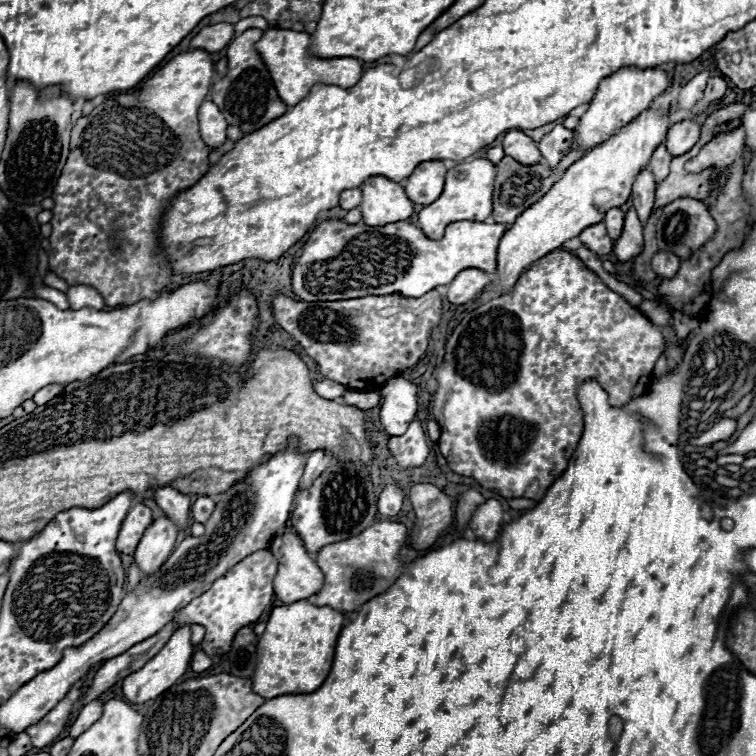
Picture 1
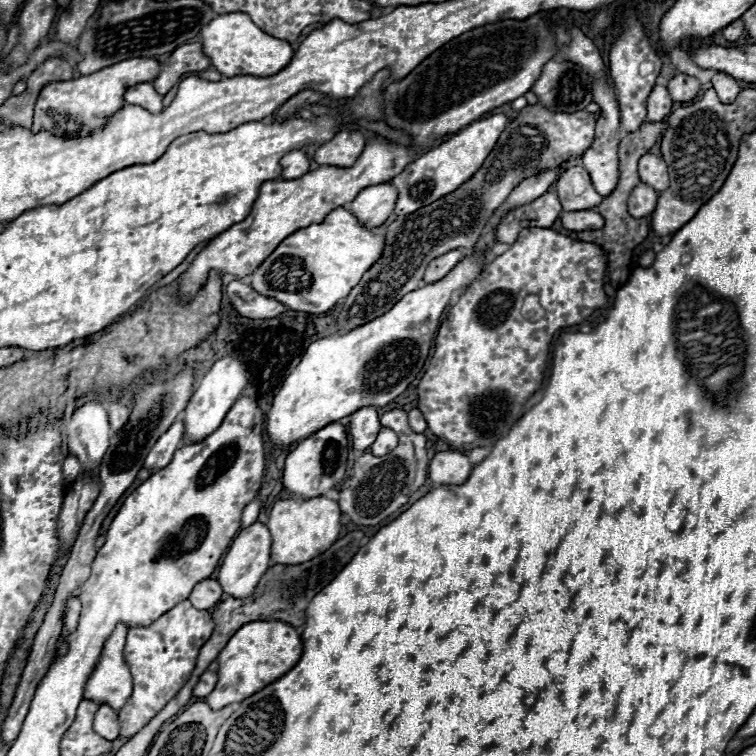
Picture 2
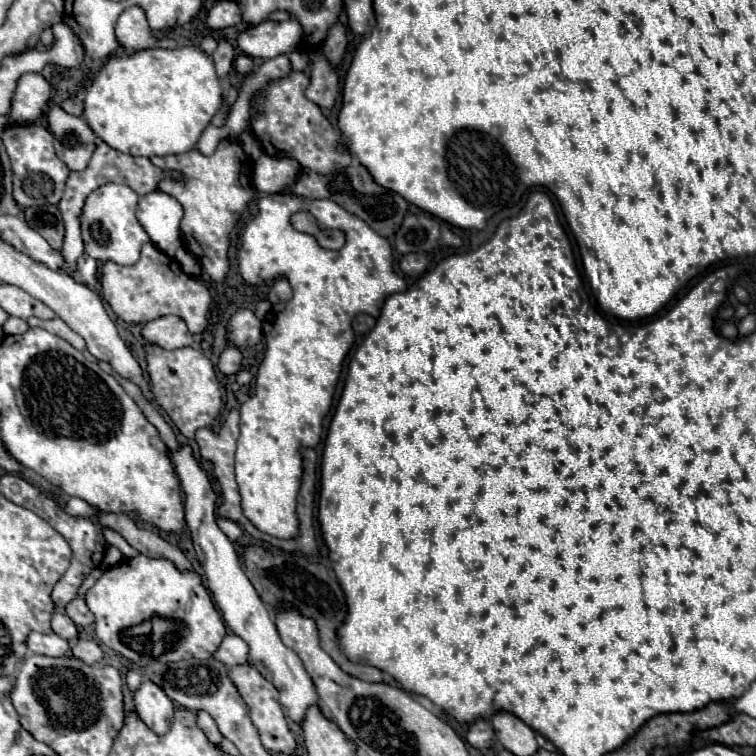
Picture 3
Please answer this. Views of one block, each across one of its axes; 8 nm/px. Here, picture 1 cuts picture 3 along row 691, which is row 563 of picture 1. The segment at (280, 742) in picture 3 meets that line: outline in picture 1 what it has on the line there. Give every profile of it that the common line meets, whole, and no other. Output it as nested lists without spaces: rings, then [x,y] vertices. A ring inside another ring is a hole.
[[[258,550],[246,556],[242,562],[238,562],[234,568],[230,568],[224,576],[216,578],[208,592],[194,598],[188,606],[182,608],[182,610],[198,610],[198,624],[206,628],[206,636],[200,642],[200,650],[204,650],[208,656],[226,654],[232,646],[234,634],[242,626],[248,626],[260,618],[260,614],[274,600],[272,580],[276,574],[276,566],[278,566],[276,558],[272,556],[270,550]]]

